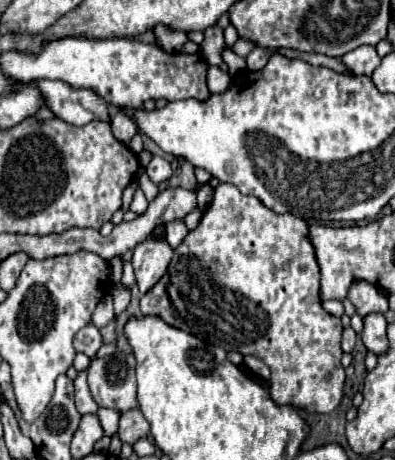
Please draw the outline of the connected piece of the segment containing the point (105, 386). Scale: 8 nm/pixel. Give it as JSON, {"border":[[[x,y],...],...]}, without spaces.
{"border":[[[124,351],[92,359],[88,367],[88,387],[100,407],[112,407],[122,413],[138,407],[134,365],[134,355]]]}

